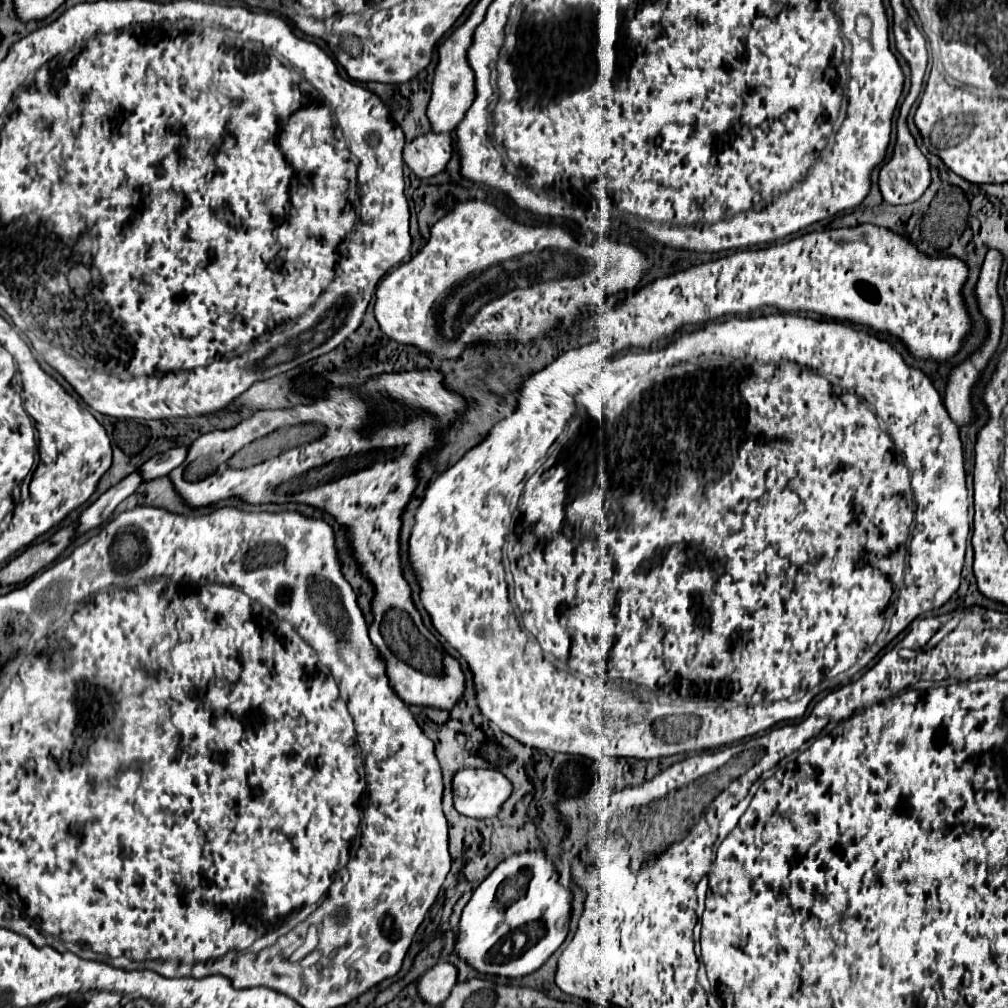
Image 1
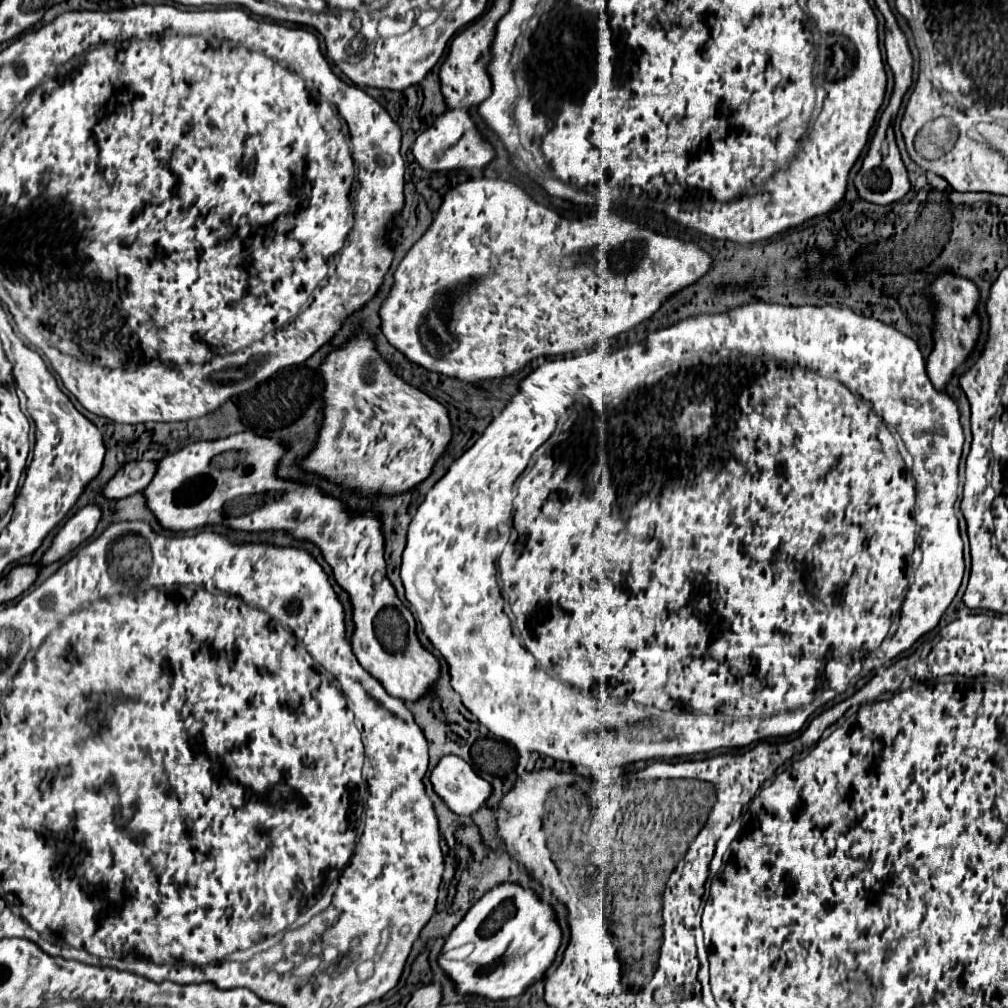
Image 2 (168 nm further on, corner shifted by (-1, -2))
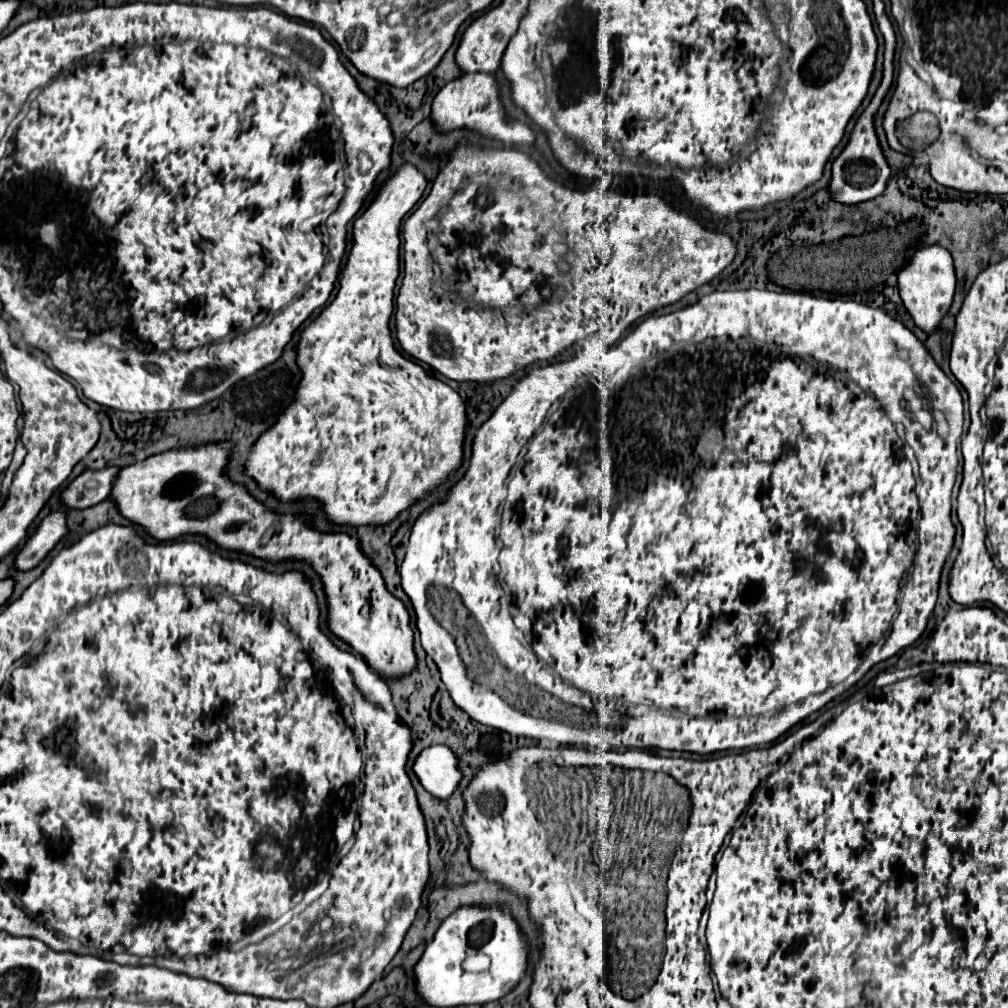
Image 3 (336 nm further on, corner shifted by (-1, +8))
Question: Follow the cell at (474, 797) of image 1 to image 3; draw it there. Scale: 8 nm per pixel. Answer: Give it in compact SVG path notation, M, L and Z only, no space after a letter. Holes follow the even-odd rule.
M446 745L426 747L414 761L412 771L420 785L438 799L446 799L458 787L462 773L458 769L458 757Z

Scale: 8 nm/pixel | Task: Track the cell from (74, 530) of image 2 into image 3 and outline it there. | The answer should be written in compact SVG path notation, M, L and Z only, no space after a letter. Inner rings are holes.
M52 511L48 517L42 519L42 523L36 527L36 531L24 543L24 547L16 553L14 567L18 571L28 571L28 569L36 567L66 533L68 533L66 513Z

